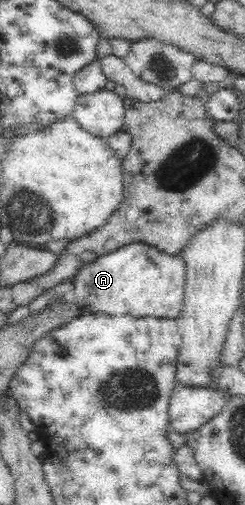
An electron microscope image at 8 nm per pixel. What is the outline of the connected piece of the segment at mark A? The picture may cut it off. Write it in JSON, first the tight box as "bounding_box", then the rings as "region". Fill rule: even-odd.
{"bounding_box":[71,242,185,319],"region":[[[132,242],[83,264],[74,273],[71,281],[74,285],[72,299],[81,314],[87,312],[92,315],[129,315],[133,318],[152,316],[176,319],[180,316],[179,312],[183,307],[185,264],[179,254],[171,255],[154,246],[148,246],[142,242]]]}

